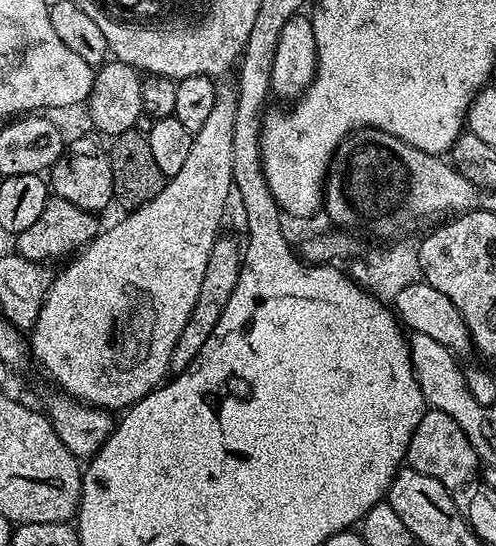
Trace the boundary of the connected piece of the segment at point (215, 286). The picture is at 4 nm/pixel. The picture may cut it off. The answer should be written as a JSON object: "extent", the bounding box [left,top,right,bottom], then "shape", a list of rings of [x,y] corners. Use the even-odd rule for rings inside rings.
{"extent":[169,236,242,375],"shape":[[[218,236],[215,247],[211,247],[211,256],[207,258],[207,271],[203,274],[203,283],[199,286],[199,299],[195,299],[195,307],[191,310],[191,319],[187,319],[187,327],[179,335],[179,343],[175,343],[175,351],[171,351],[169,373],[176,375],[199,355],[203,343],[211,339],[211,331],[215,331],[215,323],[219,323],[219,315],[223,315],[223,307],[231,300],[231,291],[235,291],[235,283],[239,283],[241,270],[242,246],[237,245],[233,237]]]}

